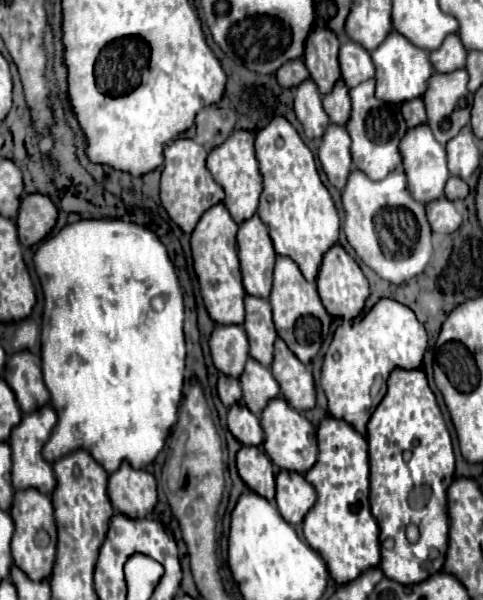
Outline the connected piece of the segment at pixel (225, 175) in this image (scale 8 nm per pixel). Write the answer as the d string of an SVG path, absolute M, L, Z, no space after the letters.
M236 130L222 146L214 148L208 154L206 166L208 166L210 174L214 176L214 180L226 192L224 204L226 204L230 216L238 224L252 218L252 214L258 208L258 198L260 198L260 192L262 192L262 176L260 176L258 162L256 162L256 156L254 156L254 134L248 132L248 130Z

